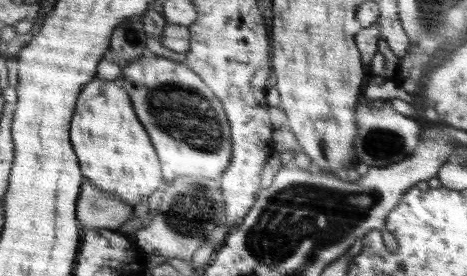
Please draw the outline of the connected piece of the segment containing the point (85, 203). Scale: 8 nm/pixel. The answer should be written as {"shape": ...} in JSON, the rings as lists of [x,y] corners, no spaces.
{"shape":[[[87,182],[82,187],[77,216],[79,222],[82,222],[83,232],[95,229],[118,230],[133,216],[133,207]]]}

